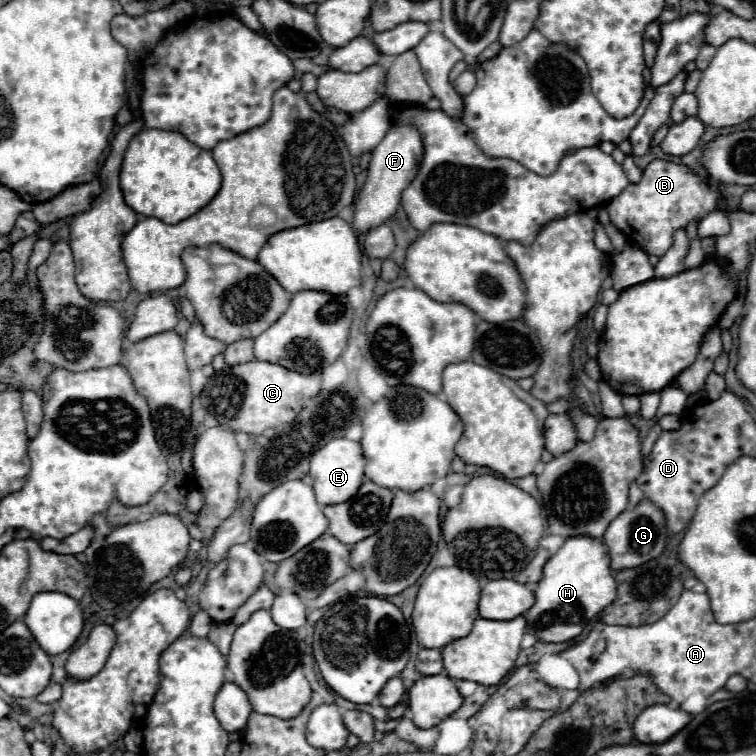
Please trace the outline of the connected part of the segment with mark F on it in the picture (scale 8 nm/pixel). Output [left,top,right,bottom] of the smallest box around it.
[352,126,422,234]

